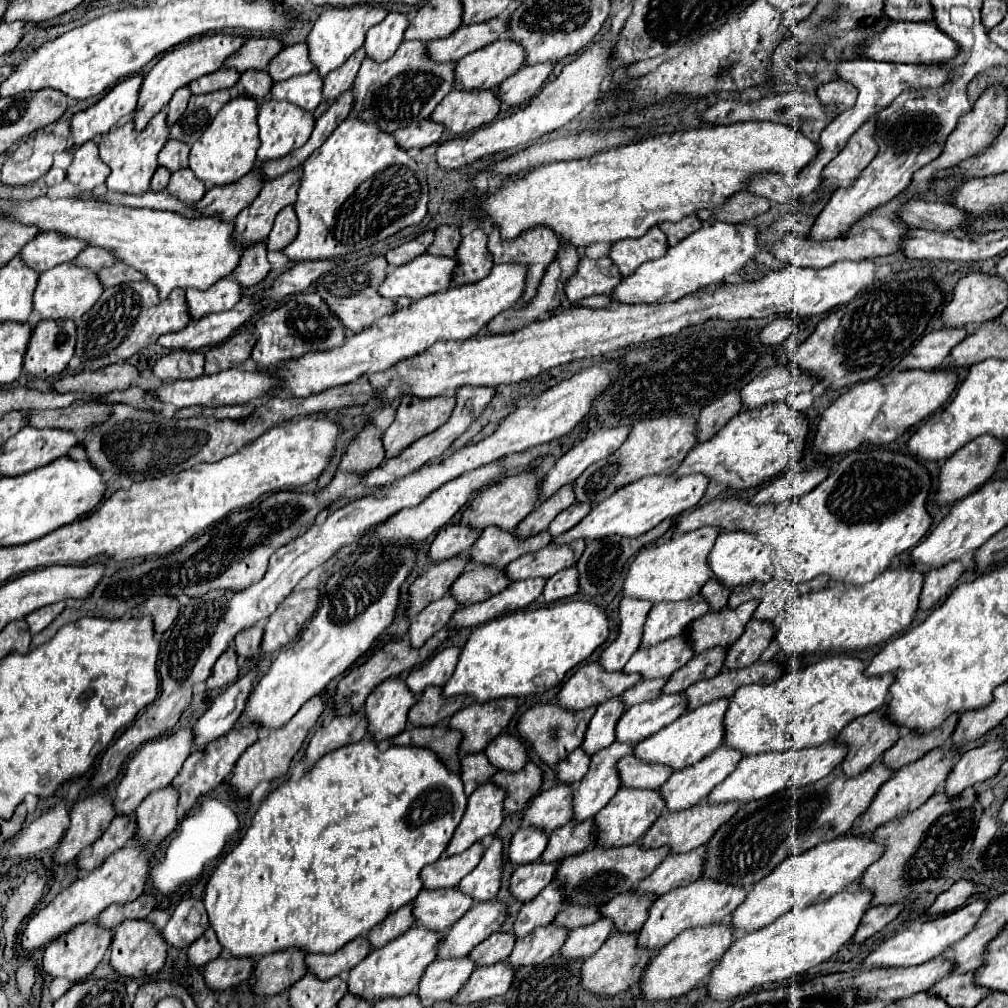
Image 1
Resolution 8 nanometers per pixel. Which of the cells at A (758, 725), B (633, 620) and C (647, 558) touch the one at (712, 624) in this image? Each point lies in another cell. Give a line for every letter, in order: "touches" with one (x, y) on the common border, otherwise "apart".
A: apart
B: apart
C: apart

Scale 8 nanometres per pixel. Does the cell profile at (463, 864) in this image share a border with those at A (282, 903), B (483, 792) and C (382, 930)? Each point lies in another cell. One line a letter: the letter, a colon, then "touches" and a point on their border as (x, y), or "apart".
A: touches (421, 871)
B: touches (460, 852)
C: apart

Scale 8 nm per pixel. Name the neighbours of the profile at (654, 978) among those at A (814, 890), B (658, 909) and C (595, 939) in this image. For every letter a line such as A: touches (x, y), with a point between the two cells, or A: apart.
A: touches (733, 926)
B: touches (690, 928)
C: apart

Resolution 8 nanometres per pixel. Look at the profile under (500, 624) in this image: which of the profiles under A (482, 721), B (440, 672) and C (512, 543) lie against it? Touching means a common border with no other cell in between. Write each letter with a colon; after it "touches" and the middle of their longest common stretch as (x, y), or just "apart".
A: touches (494, 699)
B: touches (454, 670)
C: apart

